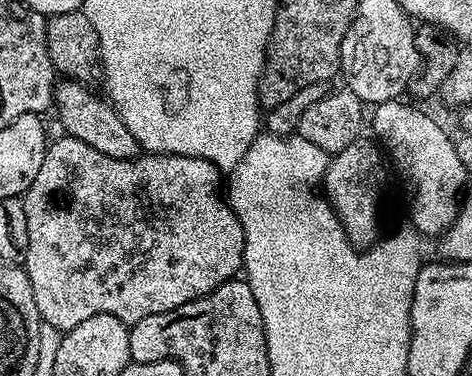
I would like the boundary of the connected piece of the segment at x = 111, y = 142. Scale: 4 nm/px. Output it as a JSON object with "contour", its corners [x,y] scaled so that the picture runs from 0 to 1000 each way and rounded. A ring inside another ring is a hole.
{"contour":[[[125,210],[114,229],[112,295],[123,295],[123,319],[131,327],[129,348],[142,362],[161,367],[195,399],[212,399],[212,410],[229,410],[229,420],[282,426],[294,412],[297,396],[288,367],[280,367],[280,346],[263,335],[254,303],[231,263],[189,245],[184,226],[169,213]]]}

